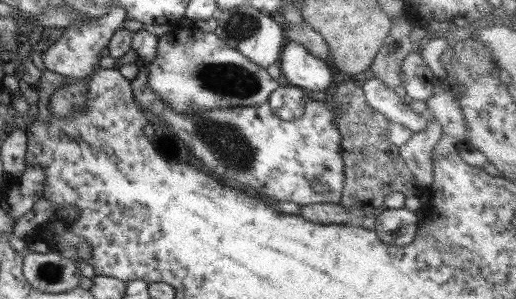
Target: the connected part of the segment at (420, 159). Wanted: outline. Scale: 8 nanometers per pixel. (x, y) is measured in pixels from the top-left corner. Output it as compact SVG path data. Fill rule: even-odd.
M429 114L427 122L429 125L424 131L413 133L409 141L398 148L405 165L426 190L434 180L434 161L431 155L442 139L441 125L437 122L437 117Z

